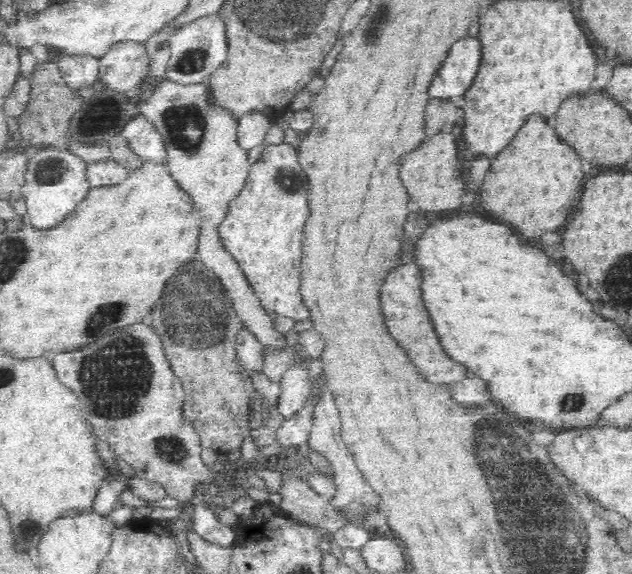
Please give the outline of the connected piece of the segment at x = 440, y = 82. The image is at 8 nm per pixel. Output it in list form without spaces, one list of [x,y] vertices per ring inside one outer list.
[[[465,37],[451,47],[443,69],[439,71],[439,79],[431,83],[431,97],[450,100],[453,97],[465,96],[471,88],[479,65],[481,65],[481,43],[477,37]]]

